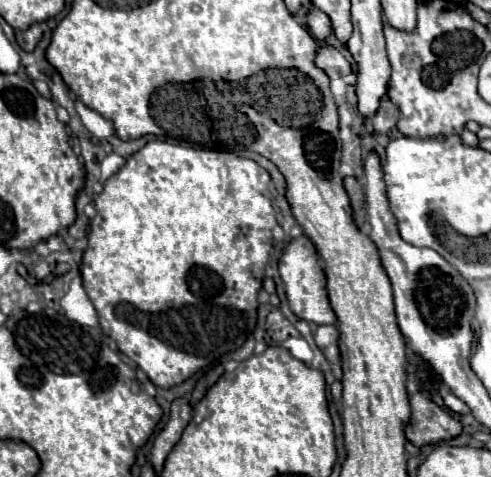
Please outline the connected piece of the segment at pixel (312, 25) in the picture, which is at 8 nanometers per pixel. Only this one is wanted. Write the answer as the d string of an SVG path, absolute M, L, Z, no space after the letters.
M312 8L308 28L310 28L310 32L314 34L314 38L318 38L318 40L324 40L324 38L332 32L330 18L328 18L324 12L320 12L318 8Z

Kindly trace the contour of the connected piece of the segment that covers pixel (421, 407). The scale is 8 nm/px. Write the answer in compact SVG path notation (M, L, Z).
M420 392L410 396L410 406L412 418L406 426L406 438L410 444L422 448L426 444L436 444L460 436L462 424L432 400L424 398Z

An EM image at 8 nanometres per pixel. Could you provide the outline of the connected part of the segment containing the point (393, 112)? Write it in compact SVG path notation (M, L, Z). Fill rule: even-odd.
M384 94L384 98L380 100L380 106L376 110L376 114L370 118L372 126L374 126L374 134L388 134L390 128L396 126L400 118L398 108L392 104L392 100L388 98L388 94Z

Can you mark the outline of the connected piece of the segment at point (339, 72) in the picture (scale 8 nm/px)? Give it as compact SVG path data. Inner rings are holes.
M324 46L318 50L316 66L322 68L330 78L342 78L342 76L348 76L352 72L348 60L332 46Z

